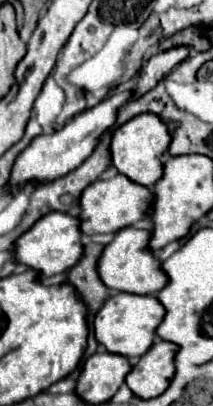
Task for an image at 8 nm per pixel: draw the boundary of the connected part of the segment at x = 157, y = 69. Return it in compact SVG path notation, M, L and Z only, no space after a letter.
M176 46L176 48L154 54L144 64L144 68L140 72L140 80L138 80L138 88L136 88L134 98L152 90L164 76L168 76L174 70L174 66L178 66L188 56L188 52L190 52L190 46Z

